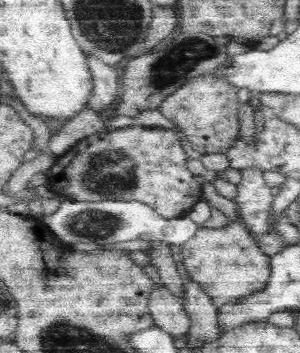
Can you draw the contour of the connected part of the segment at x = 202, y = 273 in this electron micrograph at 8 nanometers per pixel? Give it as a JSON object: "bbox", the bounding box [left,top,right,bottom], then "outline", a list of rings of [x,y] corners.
{"bbox":[181,221,272,309],"outline":[[[229,221],[223,227],[197,227],[197,231],[181,245],[183,265],[192,282],[200,284],[219,309],[243,303],[267,287],[272,257],[259,248],[258,239],[245,223]]]}

